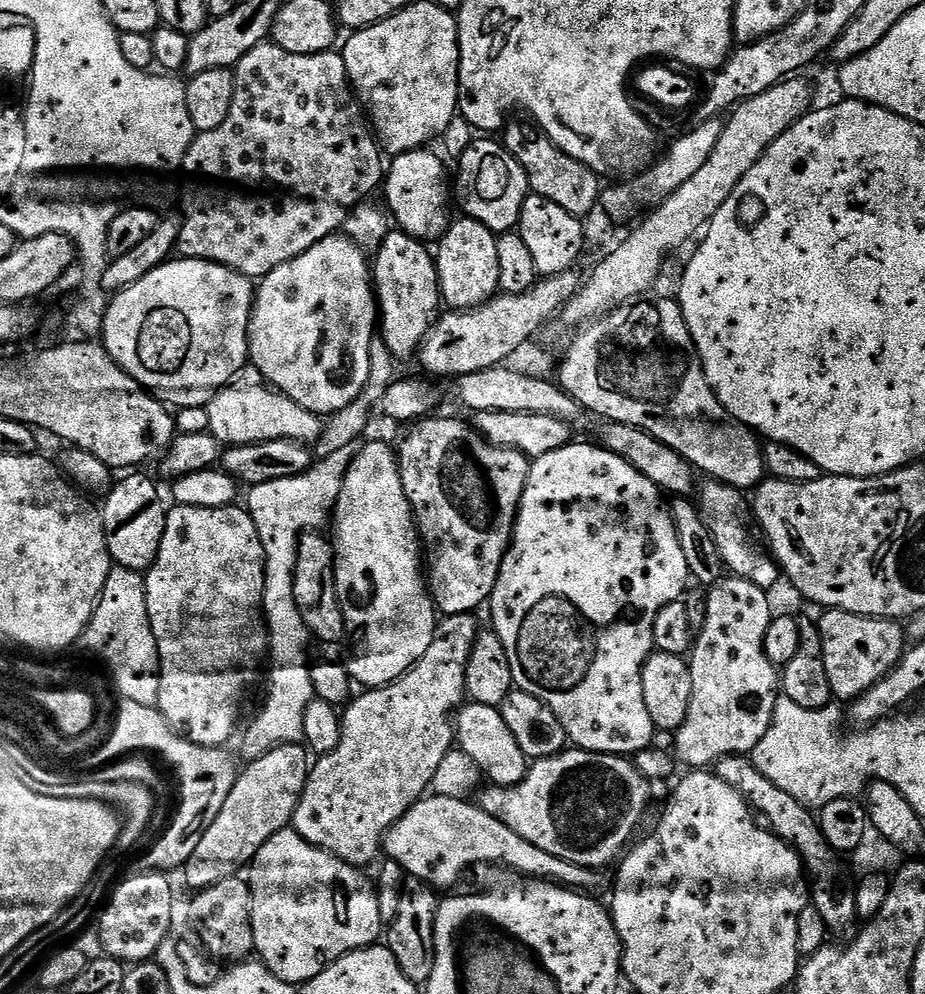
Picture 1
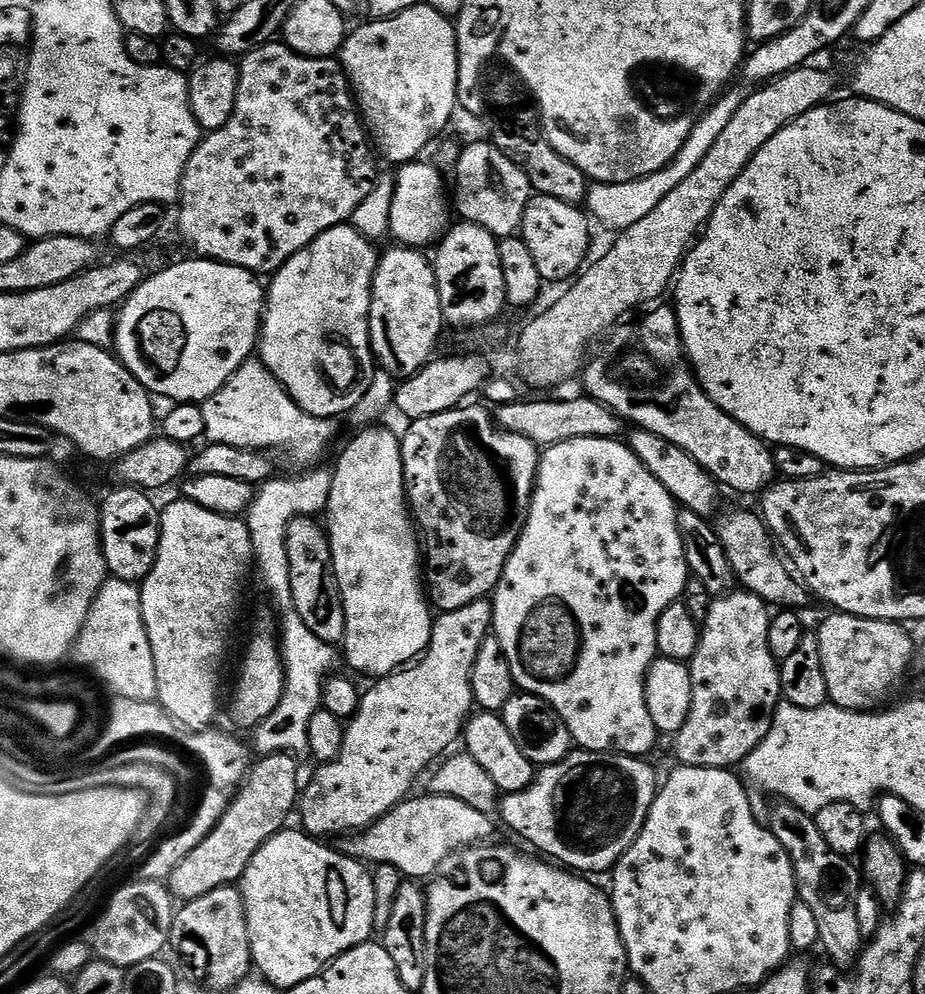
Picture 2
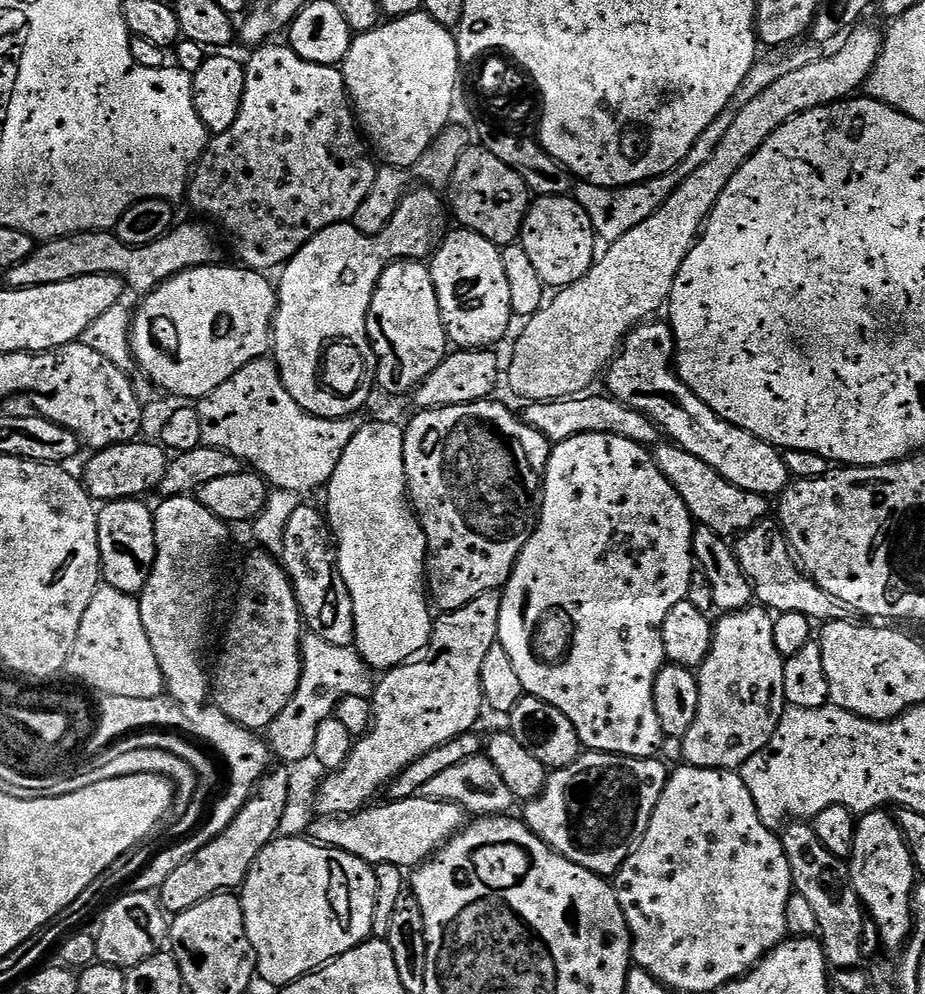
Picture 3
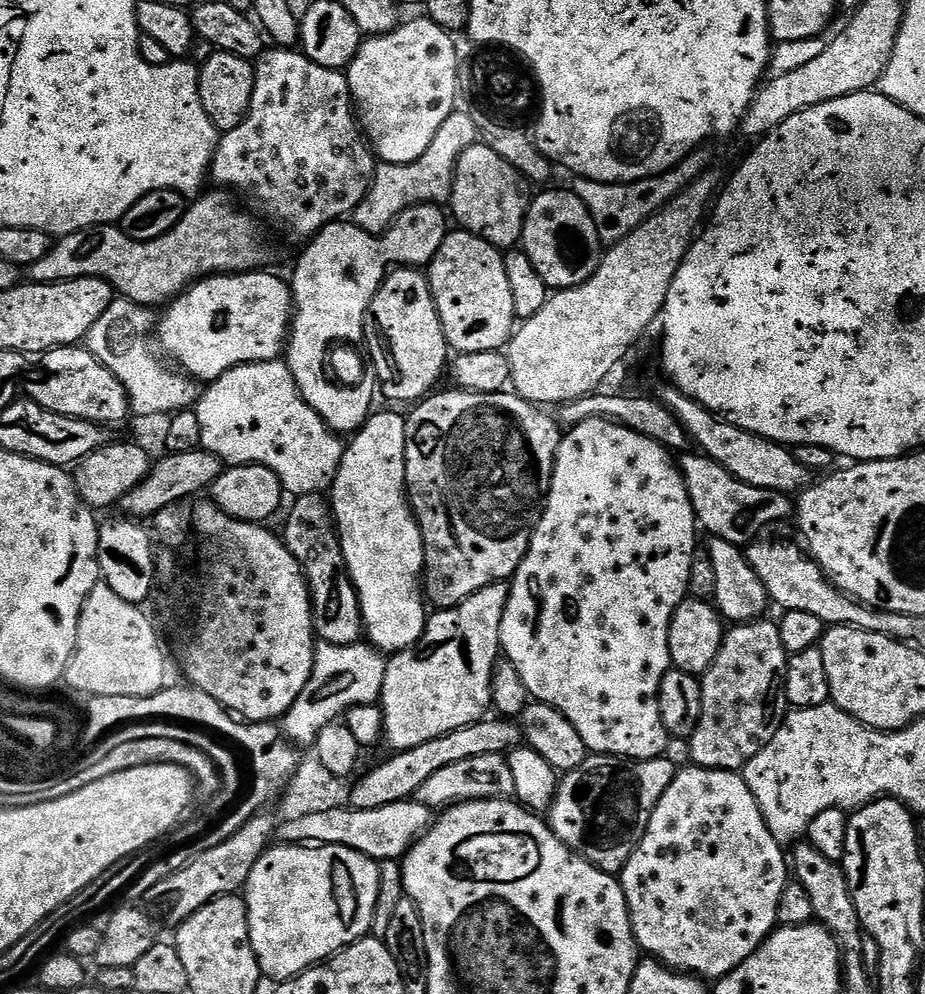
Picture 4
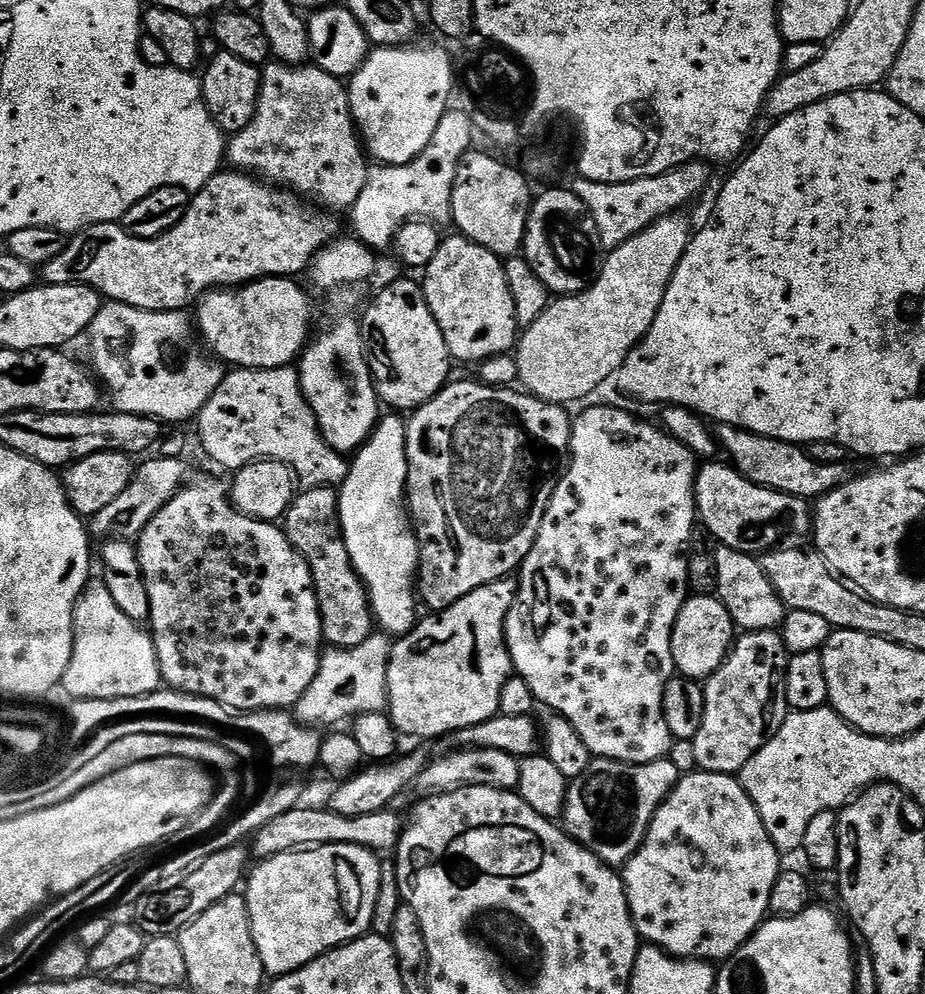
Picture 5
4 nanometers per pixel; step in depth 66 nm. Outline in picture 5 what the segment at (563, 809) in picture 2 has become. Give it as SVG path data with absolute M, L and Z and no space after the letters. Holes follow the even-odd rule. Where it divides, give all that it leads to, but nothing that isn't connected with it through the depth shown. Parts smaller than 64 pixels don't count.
M668 758L645 764L623 764L617 760L593 759L592 765L578 779L571 781L564 803L562 827L572 839L598 857L600 863L623 866L648 837L648 827L654 814L660 809L672 788L679 782L682 773Z

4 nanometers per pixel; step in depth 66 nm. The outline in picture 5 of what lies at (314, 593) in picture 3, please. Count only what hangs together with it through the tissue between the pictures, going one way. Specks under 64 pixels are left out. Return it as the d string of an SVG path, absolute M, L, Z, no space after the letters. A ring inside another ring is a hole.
M335 487L305 488L292 497L292 504L282 517L282 527L291 542L292 548L302 554L310 566L312 584L316 587L316 597L322 618L324 640L333 648L353 648L362 646L366 638L374 635L374 617L368 607L368 591L354 570L350 554L346 550L344 535L340 529L340 498Z

